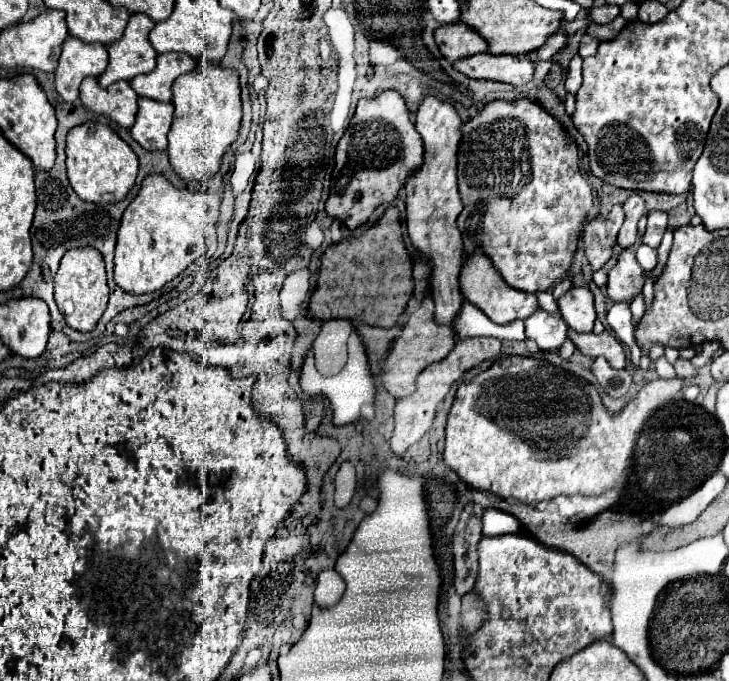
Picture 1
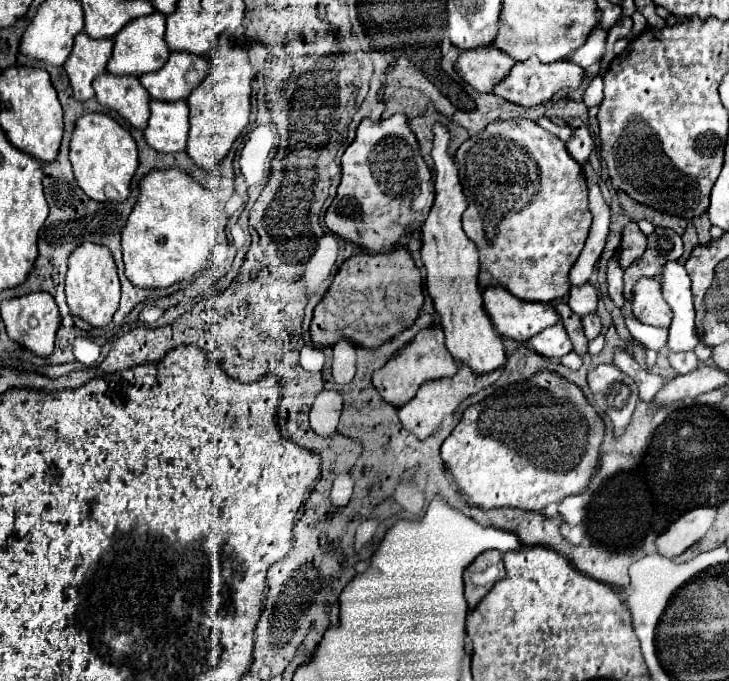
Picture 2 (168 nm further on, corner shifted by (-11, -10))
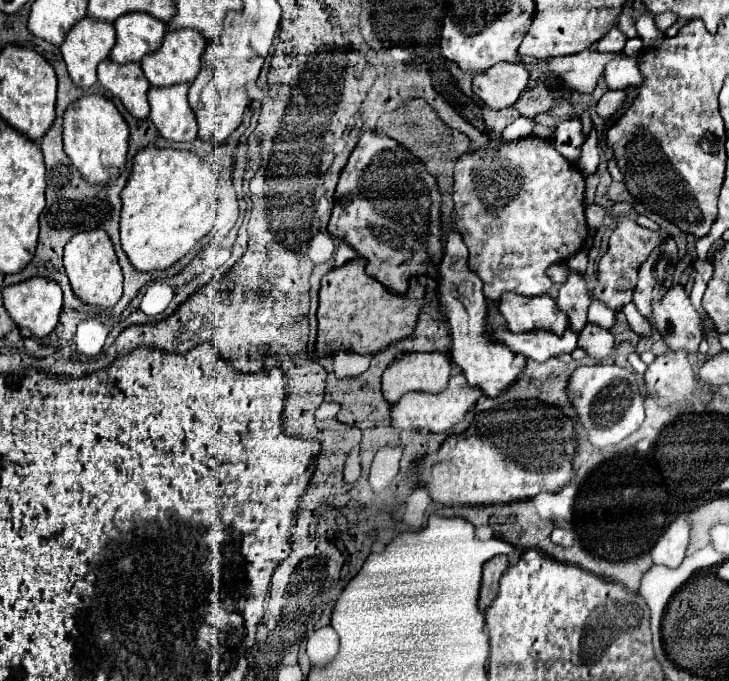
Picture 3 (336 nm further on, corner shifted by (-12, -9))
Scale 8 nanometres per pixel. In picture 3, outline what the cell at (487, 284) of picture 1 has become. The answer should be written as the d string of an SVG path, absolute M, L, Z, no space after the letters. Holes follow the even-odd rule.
M504 293L500 295L498 311L506 319L512 333L524 333L532 329L564 333L564 329L568 327L568 317L556 307L556 301L548 295L524 299L522 295Z

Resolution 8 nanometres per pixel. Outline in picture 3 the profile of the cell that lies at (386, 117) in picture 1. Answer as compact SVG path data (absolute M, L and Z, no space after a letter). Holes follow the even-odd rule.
M366 131L340 173L328 231L368 259L368 275L388 289L404 293L410 277L428 275L430 269L434 273L436 263L442 259L436 179L398 141L376 131Z

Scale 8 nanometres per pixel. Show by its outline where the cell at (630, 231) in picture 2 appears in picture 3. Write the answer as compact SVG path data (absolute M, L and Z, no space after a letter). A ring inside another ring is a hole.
M622 219L610 237L610 247L598 263L598 283L594 287L594 297L608 303L612 309L620 309L622 305L632 301L632 291L636 287L638 267L648 259L658 243L664 239L664 231L650 231L640 227L632 219Z

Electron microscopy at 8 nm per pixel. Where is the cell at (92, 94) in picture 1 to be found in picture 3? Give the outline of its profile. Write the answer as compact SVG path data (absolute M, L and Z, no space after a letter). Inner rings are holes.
M106 59L98 65L98 83L104 91L118 97L130 115L136 119L148 119L150 107L146 93L150 83L144 77L140 63L118 65L112 63L112 59Z

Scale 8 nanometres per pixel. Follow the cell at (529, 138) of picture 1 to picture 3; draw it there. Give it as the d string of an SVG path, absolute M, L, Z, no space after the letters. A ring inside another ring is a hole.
M522 137L522 139L516 139L516 141L508 141L508 143L488 143L484 145L482 149L476 149L472 153L464 153L458 157L456 161L456 171L454 171L454 225L456 229L460 231L468 251L470 251L470 257L468 257L468 265L470 269L482 279L484 283L484 295L486 299L492 299L492 301L498 301L504 291L512 291L512 293L518 293L518 295L526 295L526 297L536 297L536 295L546 295L550 289L552 289L552 279L548 277L548 269L556 263L562 263L566 259L570 259L572 255L576 255L582 247L584 247L584 241L590 233L588 229L588 223L586 223L586 217L584 217L584 175L568 161L564 159L556 149L554 149L554 143L550 139L540 139L540 137Z

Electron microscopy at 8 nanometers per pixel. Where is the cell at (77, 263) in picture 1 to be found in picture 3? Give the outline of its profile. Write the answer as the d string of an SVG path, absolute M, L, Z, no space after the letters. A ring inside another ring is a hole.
M84 231L74 235L64 247L64 269L68 281L72 285L74 295L94 307L112 309L122 297L122 271L118 265L118 257L114 253L112 241L104 231Z

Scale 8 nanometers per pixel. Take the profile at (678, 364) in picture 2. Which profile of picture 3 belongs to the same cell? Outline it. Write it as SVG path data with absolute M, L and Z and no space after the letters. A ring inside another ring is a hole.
M672 285L662 299L652 303L652 329L660 333L668 349L698 353L704 333L684 285Z

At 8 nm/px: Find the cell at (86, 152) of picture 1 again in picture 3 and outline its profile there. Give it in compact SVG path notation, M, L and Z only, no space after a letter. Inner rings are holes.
M102 95L82 97L74 101L64 113L64 151L70 163L80 171L82 179L92 185L108 183L110 167L124 171L128 157L128 141L128 123L118 113L116 105Z

